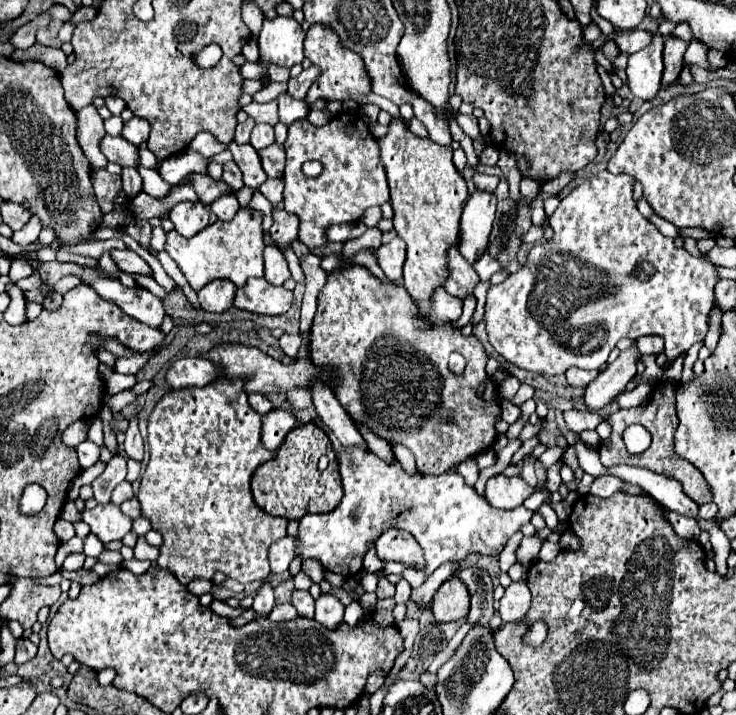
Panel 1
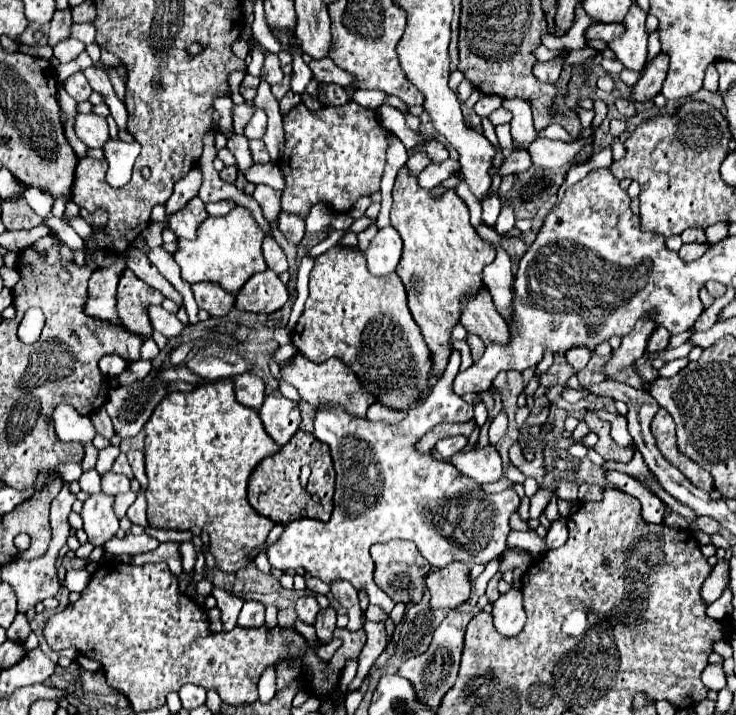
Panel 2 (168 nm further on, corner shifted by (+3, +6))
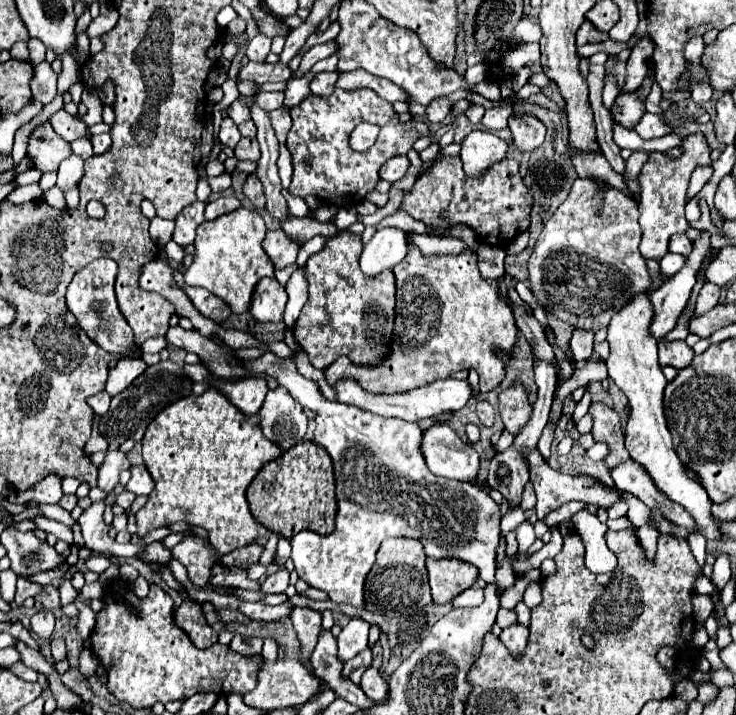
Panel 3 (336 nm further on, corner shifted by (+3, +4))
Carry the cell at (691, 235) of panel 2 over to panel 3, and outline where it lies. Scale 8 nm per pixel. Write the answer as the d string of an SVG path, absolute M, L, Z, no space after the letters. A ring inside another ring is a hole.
M674 235L670 239L670 251L672 253L682 253L682 255L690 255L692 253L692 241L686 235Z

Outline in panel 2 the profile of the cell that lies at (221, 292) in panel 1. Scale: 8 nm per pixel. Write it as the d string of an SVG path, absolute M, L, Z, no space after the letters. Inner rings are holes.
M194 283L192 285L194 299L200 309L206 309L212 317L224 317L234 307L236 297L224 291L216 283Z

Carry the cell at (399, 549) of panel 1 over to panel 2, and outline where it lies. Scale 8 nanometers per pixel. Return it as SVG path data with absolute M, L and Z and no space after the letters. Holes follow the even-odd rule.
M386 541L386 543L378 543L372 545L370 549L372 561L376 563L376 573L374 573L374 583L394 601L394 603L418 603L424 597L424 575L430 571L432 565L428 565L428 561L424 561L424 557L420 557L418 547L412 541Z

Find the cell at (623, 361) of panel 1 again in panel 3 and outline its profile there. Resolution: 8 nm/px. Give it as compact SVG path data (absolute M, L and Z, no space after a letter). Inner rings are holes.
M704 231L702 237L694 241L694 251L688 255L688 263L674 277L670 277L662 287L658 287L656 291L650 291L654 317L648 329L654 339L662 339L674 329L680 313L684 311L688 303L690 291L696 285L696 271L708 247L710 247L710 233Z

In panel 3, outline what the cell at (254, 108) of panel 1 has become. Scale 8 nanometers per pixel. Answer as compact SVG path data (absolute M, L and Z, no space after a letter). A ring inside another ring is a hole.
M330 41L330 43L324 43L324 45L314 45L308 53L304 53L304 57L302 57L302 61L300 61L300 67L298 67L296 71L292 71L292 75L290 75L288 81L306 75L306 73L312 69L314 63L318 63L320 59L330 57L330 55L332 55L332 49L336 49L336 45L332 45L332 41Z

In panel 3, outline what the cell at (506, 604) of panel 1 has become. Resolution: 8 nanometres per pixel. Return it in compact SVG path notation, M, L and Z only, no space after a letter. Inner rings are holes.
M514 623L512 627L502 629L502 633L498 637L510 649L512 655L520 655L526 647L526 641L528 641L528 627L524 627L520 623Z

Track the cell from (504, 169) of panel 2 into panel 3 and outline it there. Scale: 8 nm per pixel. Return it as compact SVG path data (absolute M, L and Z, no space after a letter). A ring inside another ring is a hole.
M512 115L508 121L508 127L514 137L514 147L524 153L524 151L534 151L544 143L546 137L546 127L542 121L530 115Z

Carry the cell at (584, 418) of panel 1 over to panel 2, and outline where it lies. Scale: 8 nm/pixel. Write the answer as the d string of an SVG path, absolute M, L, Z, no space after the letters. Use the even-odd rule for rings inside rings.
M596 411L596 413L598 413L602 419L610 421L611 436L618 445L630 447L630 449L636 451L634 439L630 437L630 433L628 433L628 429L626 429L626 417L622 417L622 415L612 415L612 413L606 413L606 411Z

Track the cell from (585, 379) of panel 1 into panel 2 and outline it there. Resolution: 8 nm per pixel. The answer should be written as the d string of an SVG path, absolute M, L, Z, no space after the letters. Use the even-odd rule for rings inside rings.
M574 347L574 349L568 349L566 351L566 359L568 359L568 363L576 369L576 371L580 371L580 369L584 369L586 367L586 363L590 361L590 349L588 347Z

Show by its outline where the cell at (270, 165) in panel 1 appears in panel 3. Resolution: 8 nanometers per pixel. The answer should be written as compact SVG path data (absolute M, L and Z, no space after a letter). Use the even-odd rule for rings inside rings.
M242 137L234 151L236 151L236 157L238 157L240 161L258 161L258 159L260 159L260 147L258 147L256 139L246 139L246 137Z

